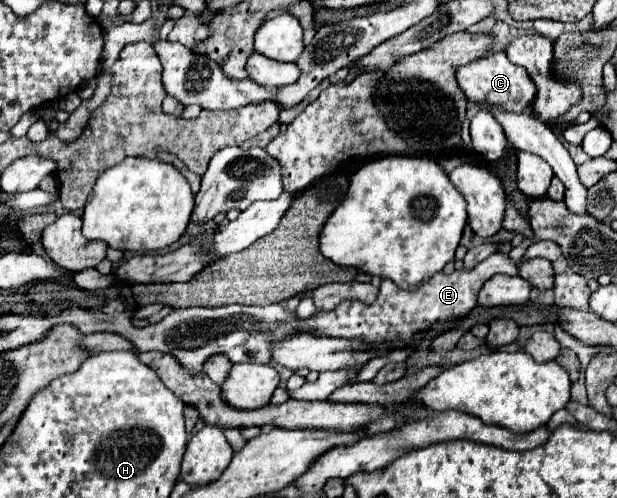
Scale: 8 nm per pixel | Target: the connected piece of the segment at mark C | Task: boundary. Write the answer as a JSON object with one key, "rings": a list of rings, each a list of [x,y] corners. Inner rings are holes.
{"rings":[[[489,52],[489,56],[459,68],[457,82],[469,102],[499,104],[499,108],[507,108],[507,112],[525,112],[525,108],[529,108],[537,96],[537,88],[527,76],[527,70],[511,64],[505,52]]]}

